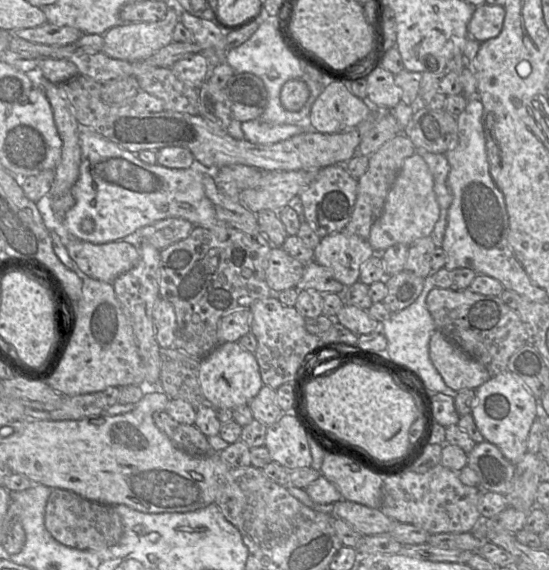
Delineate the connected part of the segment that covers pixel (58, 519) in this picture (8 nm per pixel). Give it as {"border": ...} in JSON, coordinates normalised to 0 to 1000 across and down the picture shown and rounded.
{"border":[[[95,858],[82,889],[80,919],[107,953],[144,965],[186,965],[213,954],[224,919],[208,888],[158,877],[117,858]]]}

